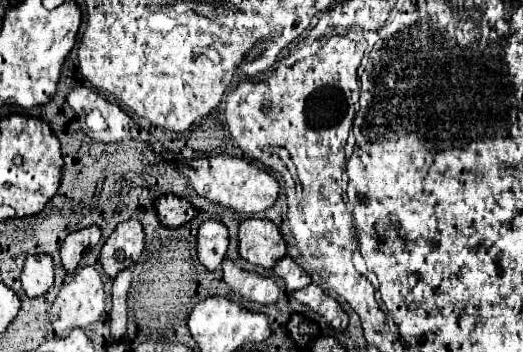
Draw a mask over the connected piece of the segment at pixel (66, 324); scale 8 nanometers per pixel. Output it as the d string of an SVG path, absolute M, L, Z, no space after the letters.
M79 267L77 277L63 285L53 307L51 325L55 335L67 335L75 327L95 323L105 311L105 293L101 275L93 267Z

